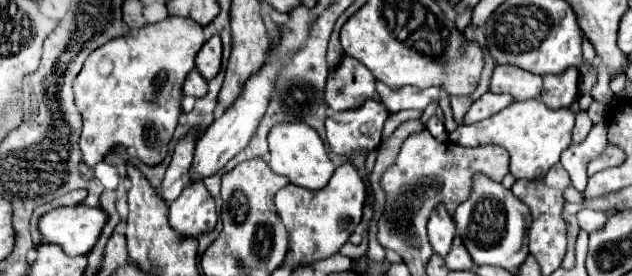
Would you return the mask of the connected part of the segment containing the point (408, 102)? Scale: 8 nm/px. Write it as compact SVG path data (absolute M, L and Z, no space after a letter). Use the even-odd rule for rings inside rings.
M376 79L376 91L380 95L380 101L388 107L388 111L402 111L402 109L418 109L422 111L428 103L438 101L438 89L418 89L412 85L392 89L386 83Z

